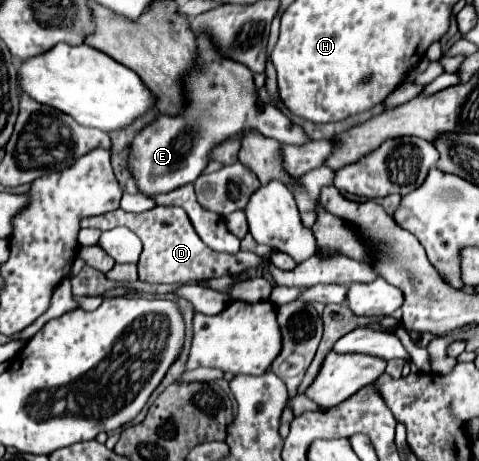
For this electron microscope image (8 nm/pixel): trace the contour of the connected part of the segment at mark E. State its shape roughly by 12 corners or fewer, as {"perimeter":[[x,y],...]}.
{"perimeter":[[196,38],[188,110],[130,142],[126,168],[154,198],[196,178],[246,128],[308,142],[252,70]]}

